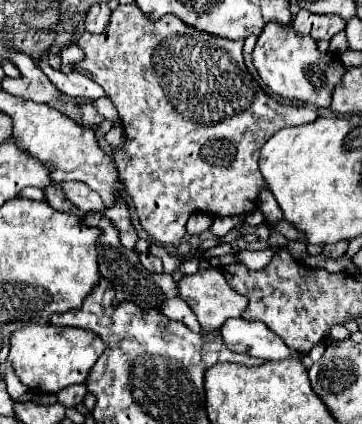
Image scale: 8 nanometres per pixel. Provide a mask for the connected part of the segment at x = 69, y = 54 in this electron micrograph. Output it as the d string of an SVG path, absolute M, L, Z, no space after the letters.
M70 44L68 48L64 48L60 56L62 56L62 70L66 74L73 70L73 68L70 68L70 64L74 64L78 60L84 60L84 52L76 44Z

